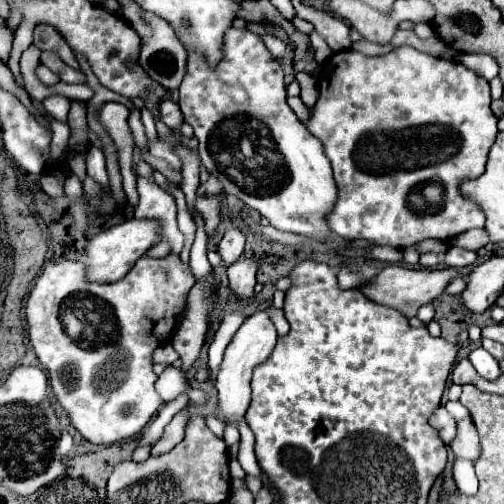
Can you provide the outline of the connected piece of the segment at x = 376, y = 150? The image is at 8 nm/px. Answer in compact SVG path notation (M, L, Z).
M400 46L400 48L394 48L386 56L362 56L356 50L342 50L338 54L332 54L320 68L318 86L320 86L318 102L310 110L310 118L304 122L304 126L308 128L310 134L314 134L324 144L324 152L326 152L328 160L334 166L334 180L336 180L336 186L338 186L338 200L326 216L326 224L336 236L346 238L346 240L362 240L364 238L364 240L374 242L376 246L392 246L392 248L404 250L404 248L408 248L408 246L412 246L420 240L426 240L426 238L452 240L456 234L462 234L466 230L484 228L486 214L482 212L482 208L478 208L476 202L472 202L470 198L464 198L462 192L460 192L460 184L464 180L478 178L478 174L484 172L488 150L494 144L496 134L498 134L498 130L496 130L498 118L490 110L490 86L482 76L478 76L476 72L464 68L456 60L434 58L430 54L418 52L416 48Z

